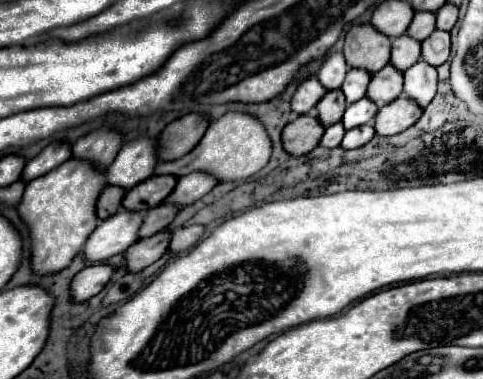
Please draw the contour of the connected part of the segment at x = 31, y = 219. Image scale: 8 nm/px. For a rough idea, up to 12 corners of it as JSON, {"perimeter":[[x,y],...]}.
{"perimeter":[[68,159],[26,185],[30,269],[66,269],[96,229],[104,173]]}

